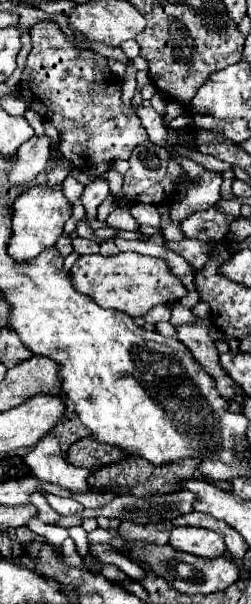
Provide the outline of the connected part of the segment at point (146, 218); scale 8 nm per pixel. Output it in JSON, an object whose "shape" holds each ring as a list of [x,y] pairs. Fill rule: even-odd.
{"shape":[[[131,203],[129,213],[135,217],[135,221],[139,225],[151,225],[151,227],[159,227],[161,225],[161,213],[155,205],[147,205],[147,203]]]}

